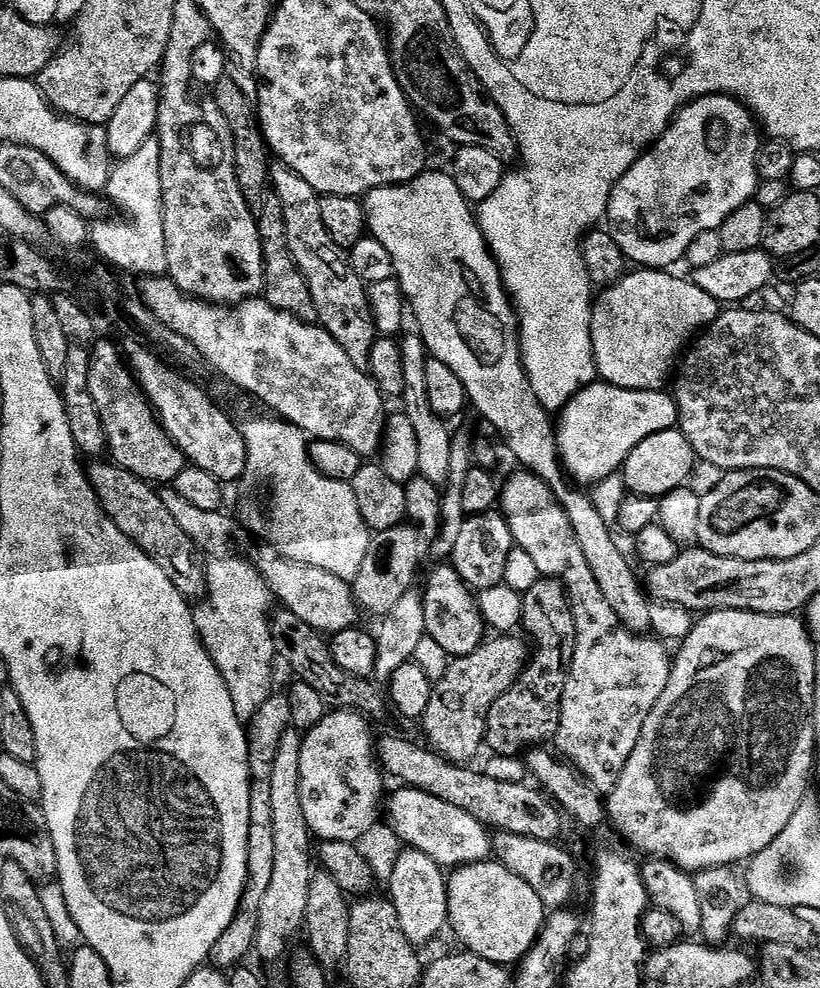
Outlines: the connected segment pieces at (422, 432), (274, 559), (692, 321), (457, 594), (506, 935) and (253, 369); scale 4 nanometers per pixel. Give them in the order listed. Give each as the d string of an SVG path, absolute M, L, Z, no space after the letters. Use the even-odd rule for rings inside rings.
M412 334L401 343L400 380L402 394L404 390L404 413L410 418L416 435L418 449L418 474L437 486L445 485L449 476L450 450L452 449L452 434L448 432L441 417L433 412L426 388L427 348L418 334Z
M267 547L257 550L254 565L260 572L260 579L268 585L268 591L279 603L280 600L284 603L281 605L287 611L298 614L298 618L302 618L306 626L321 634L342 632L357 623L358 605L353 596L353 585L349 581L326 570L318 570L318 566L306 566L289 560L278 554L275 547Z
M632 270L615 285L603 289L595 297L590 334L596 371L603 383L624 389L659 391L663 385L660 383L667 378L668 371L670 376L674 361L685 351L689 341L720 316L722 305L714 298L710 298L706 290L693 284L691 279L684 277L683 280L680 276L671 276L672 274L668 270Z
M440 562L436 569L428 576L428 589L423 589L424 617L426 636L433 639L449 656L469 656L478 650L486 639L486 623L480 612L480 605L473 589L469 588L455 568L447 563ZM445 564L445 565L444 565Z
M499 862L468 864L447 877L448 924L467 951L495 964L519 965L540 939L546 919L542 898Z
M148 278L143 282L142 304L150 316L168 328L164 330L171 335L185 340L201 361L205 360L214 371L220 372L216 374L249 397L257 396L268 407L265 409L271 410L279 419L298 426L309 437L348 446L362 458L375 457L381 451L386 421L385 397L371 375L350 362L346 351L324 327L303 324L298 318L275 309L263 298L246 300L231 308L205 304L203 300L185 296L167 278Z

